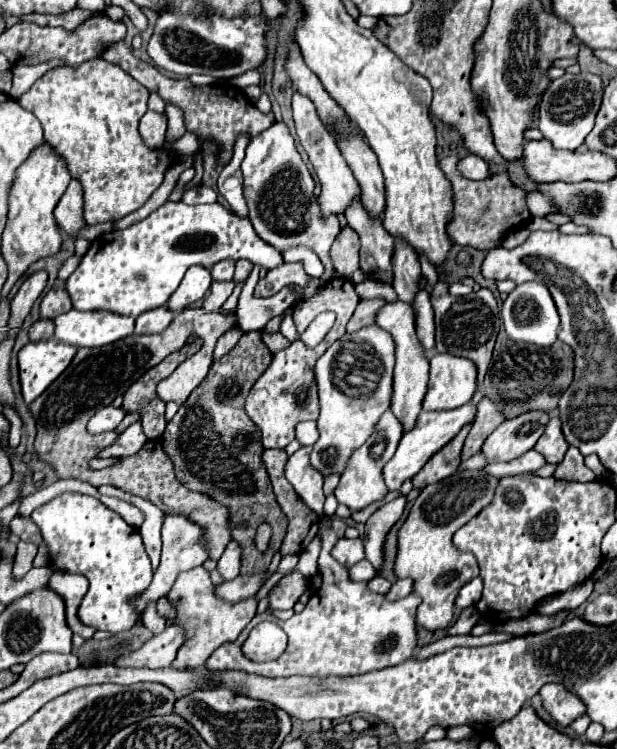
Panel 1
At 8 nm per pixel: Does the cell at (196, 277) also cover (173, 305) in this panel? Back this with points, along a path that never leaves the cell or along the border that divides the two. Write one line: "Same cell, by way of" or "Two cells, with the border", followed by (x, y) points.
Same cell, by way of (185, 290)

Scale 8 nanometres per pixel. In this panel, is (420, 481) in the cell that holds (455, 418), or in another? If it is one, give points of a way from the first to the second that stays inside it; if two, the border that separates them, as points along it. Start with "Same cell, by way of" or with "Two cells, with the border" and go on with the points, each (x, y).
Two cells, with the border (412, 479), (414, 475), (417, 475), (424, 468), (429, 458), (435, 456), (454, 437), (457, 437), (458, 433), (466, 425), (470, 425)

